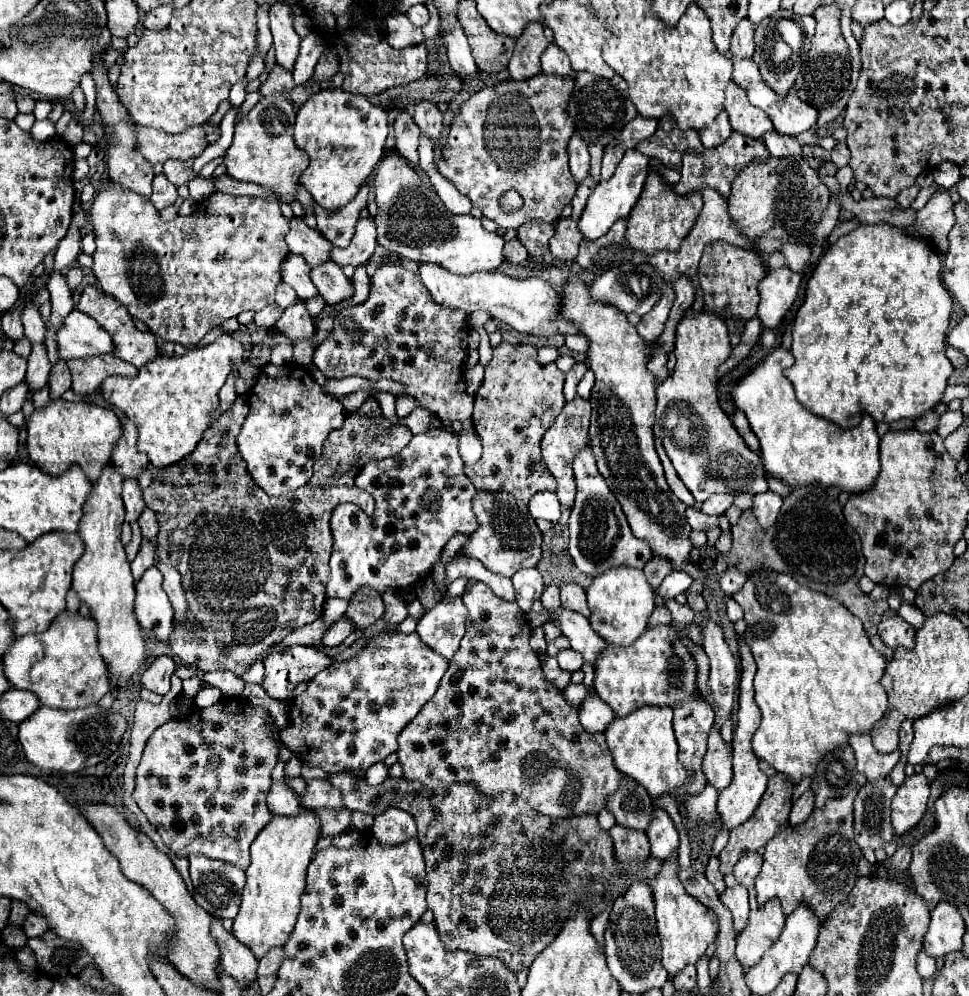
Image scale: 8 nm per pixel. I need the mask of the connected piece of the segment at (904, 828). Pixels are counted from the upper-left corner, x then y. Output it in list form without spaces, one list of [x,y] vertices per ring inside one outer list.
[[[914,774],[898,786],[892,800],[892,826],[894,834],[902,836],[912,830],[926,812],[926,802],[930,796],[930,784],[924,774]]]

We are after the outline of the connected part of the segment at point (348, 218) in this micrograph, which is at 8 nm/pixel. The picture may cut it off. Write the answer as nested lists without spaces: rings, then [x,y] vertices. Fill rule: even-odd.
[[[368,182],[358,190],[350,204],[338,208],[338,212],[330,212],[318,204],[314,204],[314,216],[318,220],[320,232],[338,248],[348,248],[350,238],[354,234],[354,224],[360,218],[362,208],[368,204]]]

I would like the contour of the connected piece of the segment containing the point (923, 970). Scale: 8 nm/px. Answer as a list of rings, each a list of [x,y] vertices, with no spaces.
[[[920,952],[920,954],[918,954],[918,974],[920,974],[924,980],[928,980],[928,978],[934,976],[934,972],[936,972],[936,960],[930,958],[930,956],[926,956],[924,952]]]

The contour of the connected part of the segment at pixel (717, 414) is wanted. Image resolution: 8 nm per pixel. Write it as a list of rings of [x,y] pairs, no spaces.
[[[688,308],[684,312],[682,320],[678,322],[678,328],[676,328],[676,342],[674,342],[676,366],[674,366],[674,372],[670,374],[670,378],[666,378],[656,388],[658,402],[656,402],[654,436],[658,436],[662,440],[664,450],[670,456],[680,480],[692,492],[696,502],[704,502],[710,494],[716,494],[716,492],[758,494],[758,492],[768,490],[766,470],[764,470],[764,464],[762,464],[760,456],[744,444],[744,440],[736,432],[732,420],[722,412],[722,408],[718,404],[716,368],[730,356],[730,352],[732,352],[732,346],[730,346],[730,340],[728,340],[728,330],[726,330],[724,320],[720,316],[716,316],[714,312],[708,312],[708,310],[694,312],[692,308]]]

